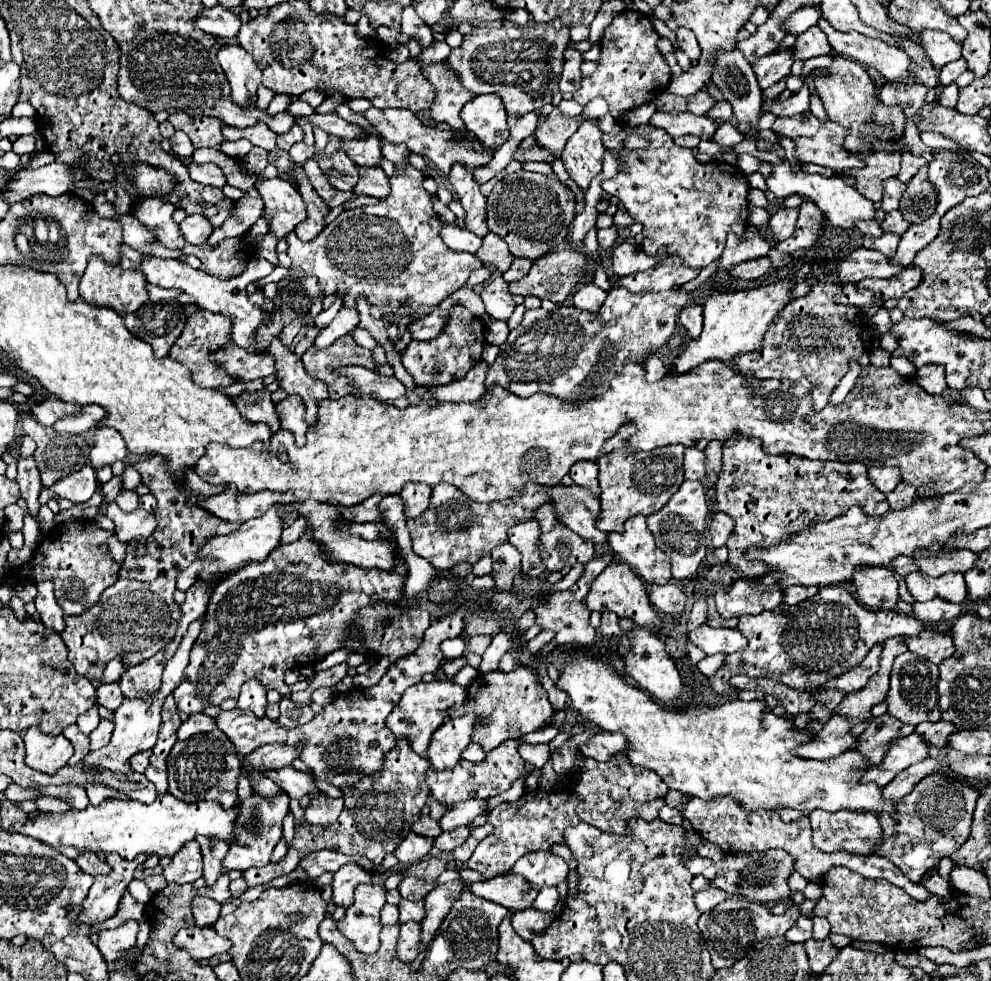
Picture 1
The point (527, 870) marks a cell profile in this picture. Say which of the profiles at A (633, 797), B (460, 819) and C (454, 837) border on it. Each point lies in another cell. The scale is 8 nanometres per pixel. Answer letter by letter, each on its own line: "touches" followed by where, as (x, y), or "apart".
A: touches (527, 853)
B: apart
C: apart

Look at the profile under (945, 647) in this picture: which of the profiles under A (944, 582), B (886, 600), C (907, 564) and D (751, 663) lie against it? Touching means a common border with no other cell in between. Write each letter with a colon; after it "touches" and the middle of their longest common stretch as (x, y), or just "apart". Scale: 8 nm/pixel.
A: apart
B: apart
C: apart
D: touches (929, 630)

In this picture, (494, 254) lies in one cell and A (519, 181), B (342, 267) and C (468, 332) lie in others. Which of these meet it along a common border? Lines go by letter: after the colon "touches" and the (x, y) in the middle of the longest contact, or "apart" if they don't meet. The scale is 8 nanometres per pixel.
A: touches (504, 241)
B: touches (479, 258)
C: apart

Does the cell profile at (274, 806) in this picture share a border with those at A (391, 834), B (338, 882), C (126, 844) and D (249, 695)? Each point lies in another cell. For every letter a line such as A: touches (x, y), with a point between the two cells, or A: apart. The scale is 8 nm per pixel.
A: touches (256, 866)
B: apart
C: touches (233, 824)
D: apart

